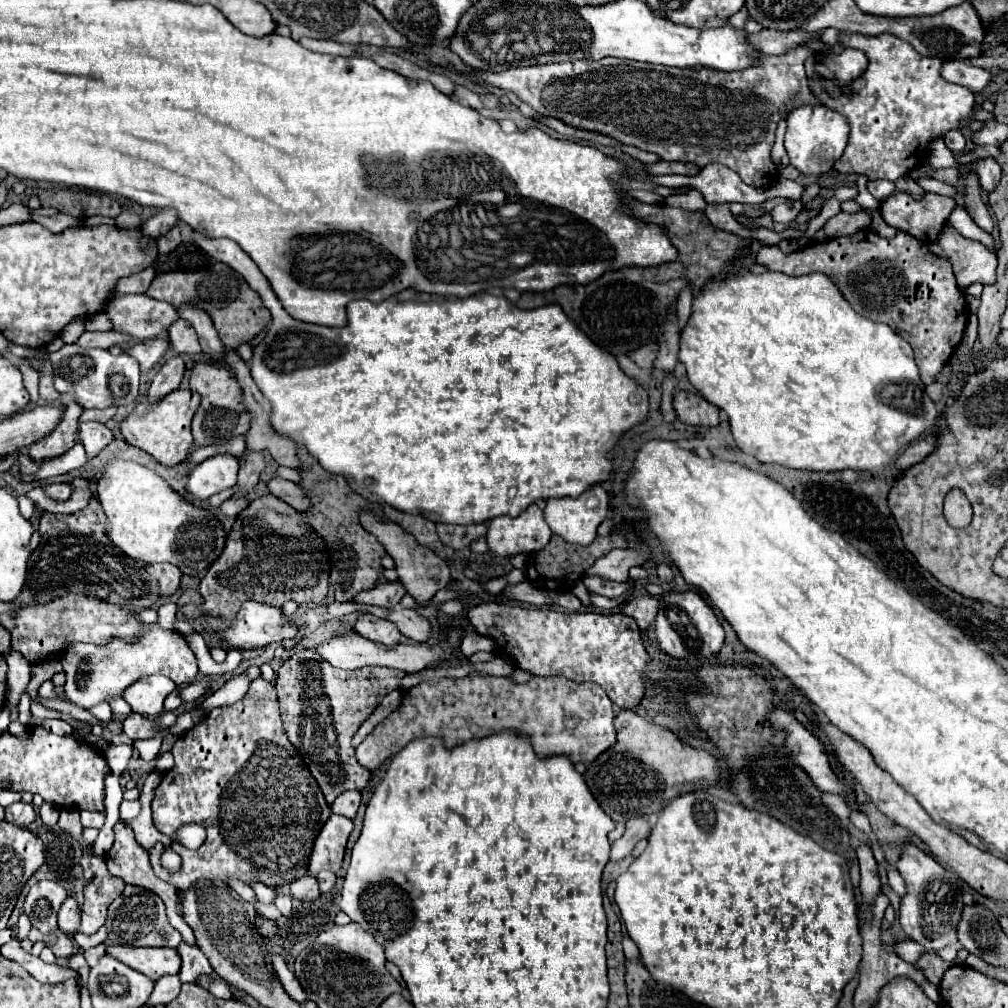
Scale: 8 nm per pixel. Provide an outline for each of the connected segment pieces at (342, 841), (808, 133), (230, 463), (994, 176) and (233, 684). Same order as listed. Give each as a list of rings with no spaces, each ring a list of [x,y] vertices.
[[[341,815],[329,817],[329,821],[323,825],[313,845],[313,853],[309,859],[311,875],[317,875],[319,871],[333,871],[333,873],[340,871],[351,829],[353,829],[351,819]]]
[[[797,107],[787,117],[787,133],[785,133],[785,149],[789,155],[789,163],[803,175],[823,175],[831,171],[833,163],[843,155],[849,137],[849,125],[843,115],[825,107]]]
[[[215,455],[211,459],[205,459],[195,471],[189,473],[187,481],[187,493],[191,493],[195,499],[209,499],[215,493],[221,493],[235,485],[237,481],[237,469],[239,461],[233,455]]]
[[[987,157],[987,159],[975,159],[971,163],[965,165],[967,169],[973,169],[979,177],[979,183],[985,191],[993,191],[1001,179],[1001,167],[995,159]]]
[[[245,673],[235,675],[219,691],[211,693],[203,703],[199,703],[195,709],[200,712],[210,712],[219,705],[231,705],[231,703],[239,701],[247,693],[247,689],[249,689],[249,679],[245,677]]]

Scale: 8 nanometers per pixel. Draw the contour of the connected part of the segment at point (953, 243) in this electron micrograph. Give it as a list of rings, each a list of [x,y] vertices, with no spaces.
[[[949,225],[943,229],[939,241],[929,245],[929,249],[937,257],[943,257],[953,265],[961,289],[971,283],[991,285],[997,279],[997,257],[987,251],[985,245],[981,245],[979,241],[965,239]]]

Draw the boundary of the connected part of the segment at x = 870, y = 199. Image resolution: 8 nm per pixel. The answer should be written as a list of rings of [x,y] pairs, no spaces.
[[[858,175],[857,179],[857,188],[858,188],[858,195],[857,203],[861,205],[861,209],[865,209],[865,211],[869,211],[869,215],[873,215],[877,209],[879,209],[879,201],[867,191],[866,183],[868,179],[864,175]]]

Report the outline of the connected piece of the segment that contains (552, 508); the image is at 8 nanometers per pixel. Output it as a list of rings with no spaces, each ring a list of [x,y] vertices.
[[[601,485],[589,487],[579,497],[547,499],[545,521],[567,543],[589,545],[597,537],[599,523],[607,517],[609,499]]]

